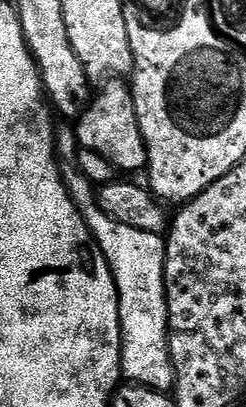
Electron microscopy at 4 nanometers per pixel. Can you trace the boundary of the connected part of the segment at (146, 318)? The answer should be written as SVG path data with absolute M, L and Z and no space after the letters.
M60 123L57 132L59 173L65 186L70 188L73 202L85 218L101 254L105 254L117 286L119 321L123 335L123 376L145 388L174 389L175 368L171 365L171 351L167 345L167 287L163 281L167 273L166 239L157 234L149 234L149 230L125 226L125 222L117 222L102 212L91 179L76 163L81 149L72 135L72 125Z

